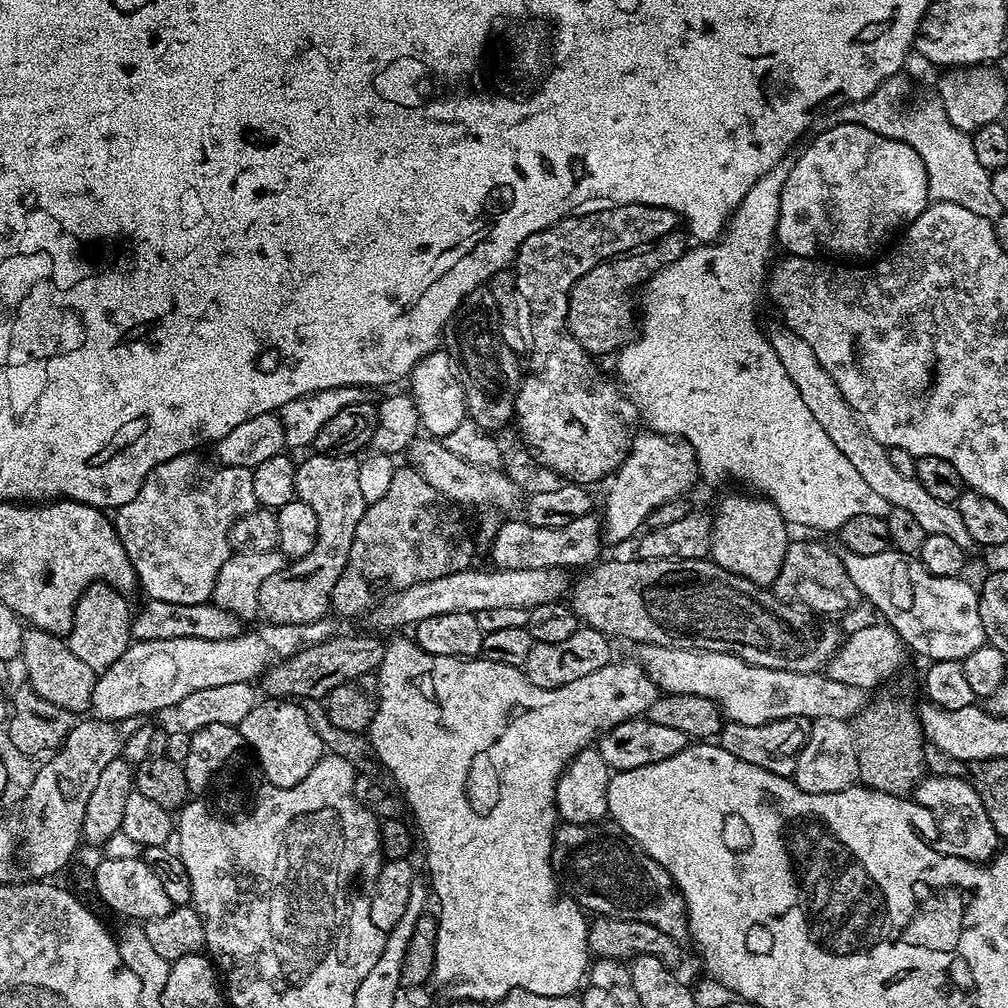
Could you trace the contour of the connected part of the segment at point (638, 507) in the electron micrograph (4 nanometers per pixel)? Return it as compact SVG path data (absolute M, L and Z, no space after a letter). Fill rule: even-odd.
M641 431L632 439L626 458L610 477L612 485L604 496L603 539L607 543L609 540L612 544L620 544L633 535L632 540L648 524L651 512L666 502L679 500L688 494L684 492L691 490L692 483L699 476L696 452L689 444L677 437L666 436L663 432Z

